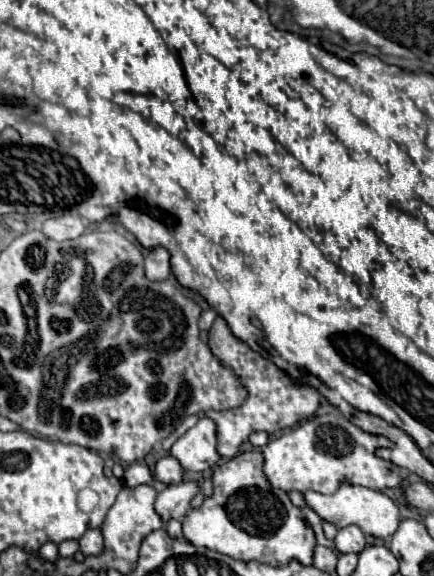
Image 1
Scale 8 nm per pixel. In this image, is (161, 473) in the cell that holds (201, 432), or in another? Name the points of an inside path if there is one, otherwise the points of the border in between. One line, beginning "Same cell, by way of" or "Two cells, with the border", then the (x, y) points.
Two cells, with the border (166, 453), (168, 455), (171, 455), (173, 458), (176, 458), (176, 461), (179, 461), (179, 464), (182, 466), (182, 471), (186, 473)

